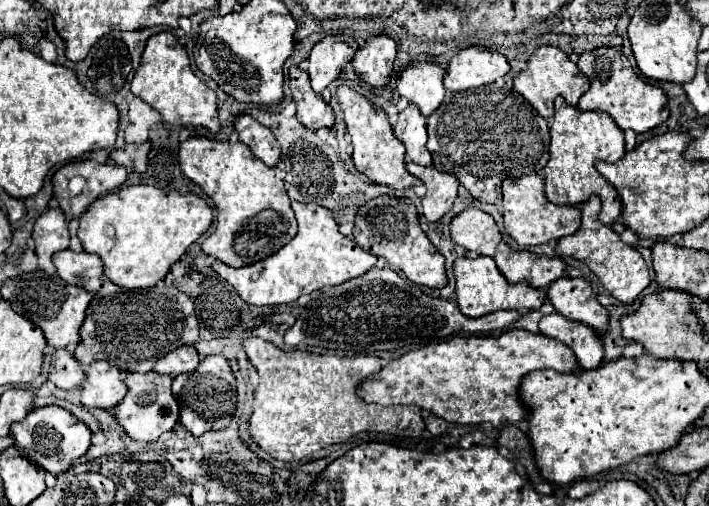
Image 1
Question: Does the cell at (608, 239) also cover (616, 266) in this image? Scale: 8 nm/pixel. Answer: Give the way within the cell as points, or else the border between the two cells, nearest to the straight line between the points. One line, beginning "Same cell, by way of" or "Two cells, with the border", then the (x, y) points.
Same cell, by way of (613, 253)

